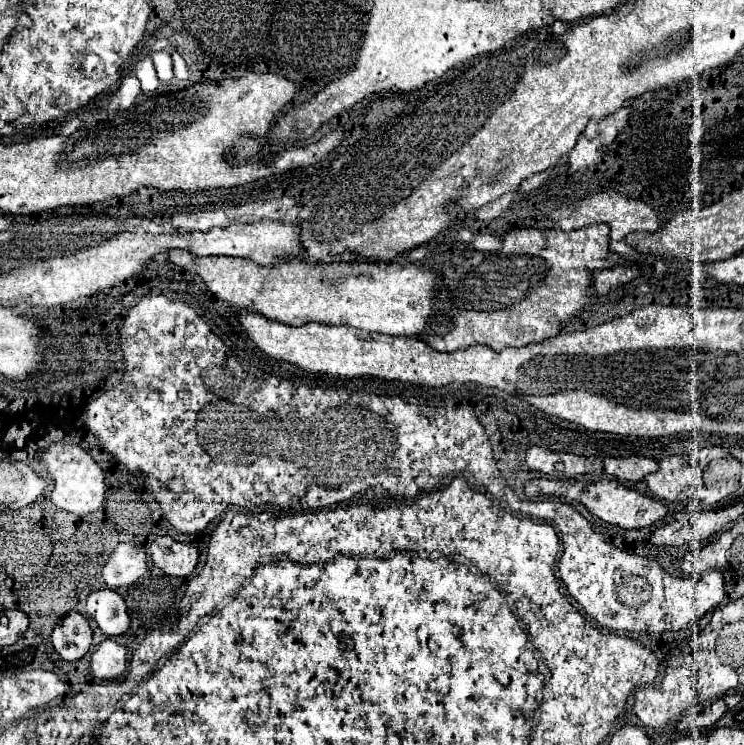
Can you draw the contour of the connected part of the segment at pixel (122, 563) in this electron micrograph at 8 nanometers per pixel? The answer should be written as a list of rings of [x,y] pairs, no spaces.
[[[122,542],[103,568],[103,580],[109,588],[127,588],[147,572],[145,550],[138,545]]]

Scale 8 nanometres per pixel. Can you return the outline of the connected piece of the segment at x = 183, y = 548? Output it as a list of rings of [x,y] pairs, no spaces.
[[[157,538],[149,546],[153,562],[169,576],[189,576],[199,562],[199,550],[191,544],[181,544],[173,538]]]

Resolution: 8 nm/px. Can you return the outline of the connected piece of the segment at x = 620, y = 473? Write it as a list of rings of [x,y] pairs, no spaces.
[[[629,456],[629,458],[603,458],[603,472],[617,478],[617,480],[631,480],[639,482],[647,474],[659,468],[657,460],[643,458],[643,456]]]

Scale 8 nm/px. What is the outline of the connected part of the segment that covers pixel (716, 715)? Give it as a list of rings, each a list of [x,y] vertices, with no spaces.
[[[723,698],[717,700],[717,702],[713,702],[705,712],[699,714],[697,726],[701,726],[701,728],[711,728],[711,726],[725,714],[725,710],[727,710],[727,704],[725,704]]]

